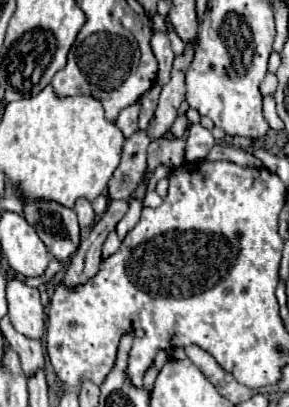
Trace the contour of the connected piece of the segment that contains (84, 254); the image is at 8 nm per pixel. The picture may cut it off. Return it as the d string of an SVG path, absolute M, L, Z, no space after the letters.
M110 201L108 211L92 227L90 235L86 239L82 239L76 255L72 257L66 277L64 277L64 285L74 289L76 285L84 285L84 281L88 281L96 275L96 269L102 261L102 257L100 257L102 243L106 241L108 233L116 227L116 223L126 215L126 211L128 211L128 201Z

